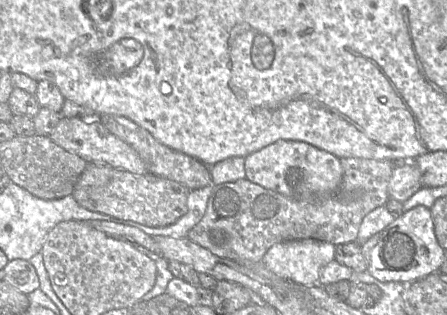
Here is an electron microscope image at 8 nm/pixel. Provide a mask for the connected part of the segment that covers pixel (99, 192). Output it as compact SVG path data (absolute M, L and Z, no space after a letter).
M88 163L73 190L73 197L83 208L148 227L165 227L188 211L190 190L175 181L152 174L134 174L105 164Z

